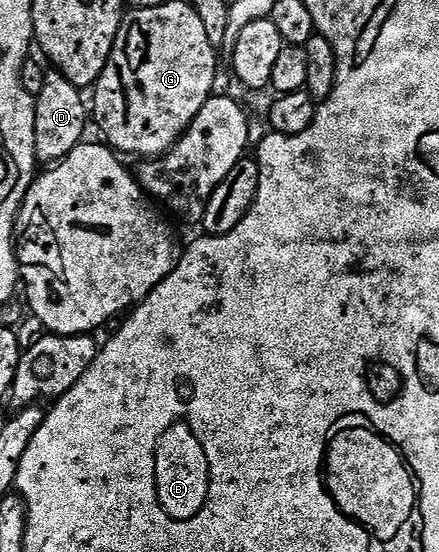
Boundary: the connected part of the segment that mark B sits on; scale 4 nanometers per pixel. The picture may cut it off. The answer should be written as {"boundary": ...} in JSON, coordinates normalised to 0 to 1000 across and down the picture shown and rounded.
{"boundary":[[[399,770],[378,781],[360,781],[360,788],[364,795],[351,795],[351,810],[342,810],[351,918],[378,933],[378,947],[442,947],[442,940],[469,940],[469,918],[478,918],[478,882],[487,882],[487,846],[478,846],[478,824],[460,824],[458,815],[444,813],[446,797],[428,770]]]}

